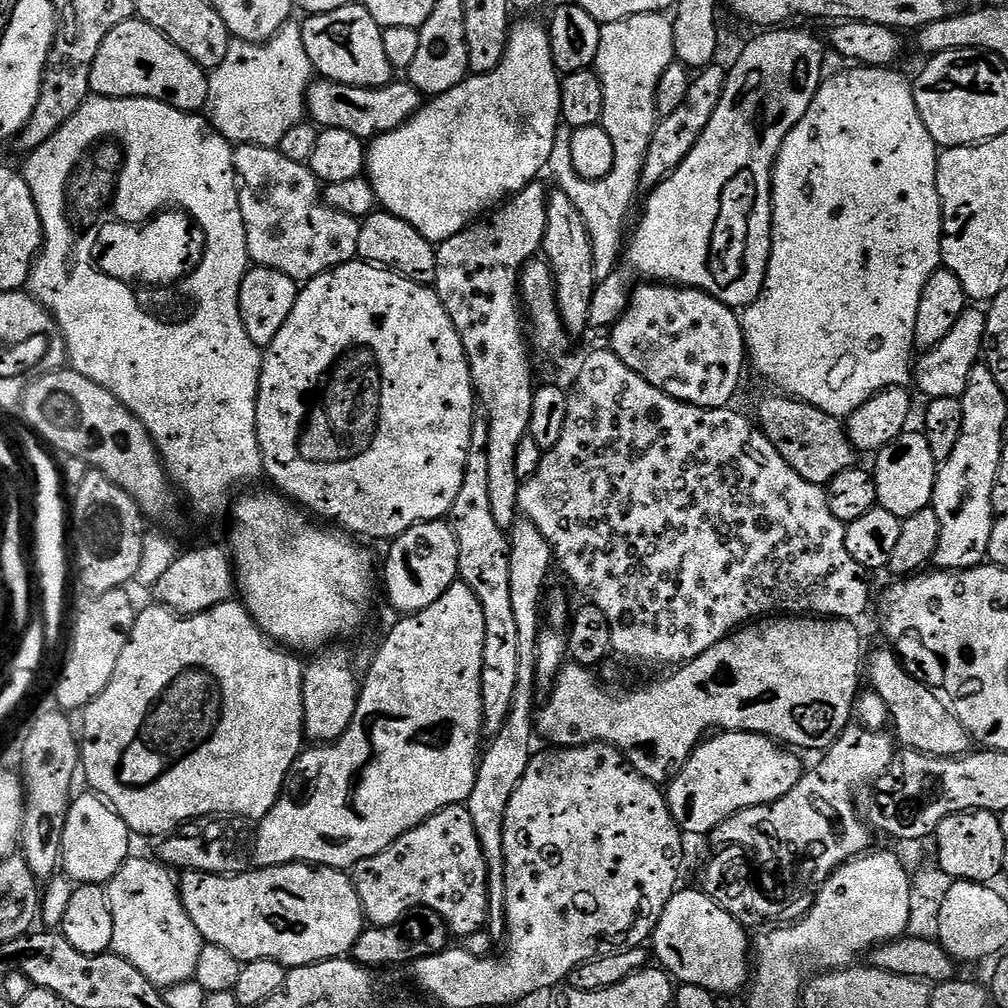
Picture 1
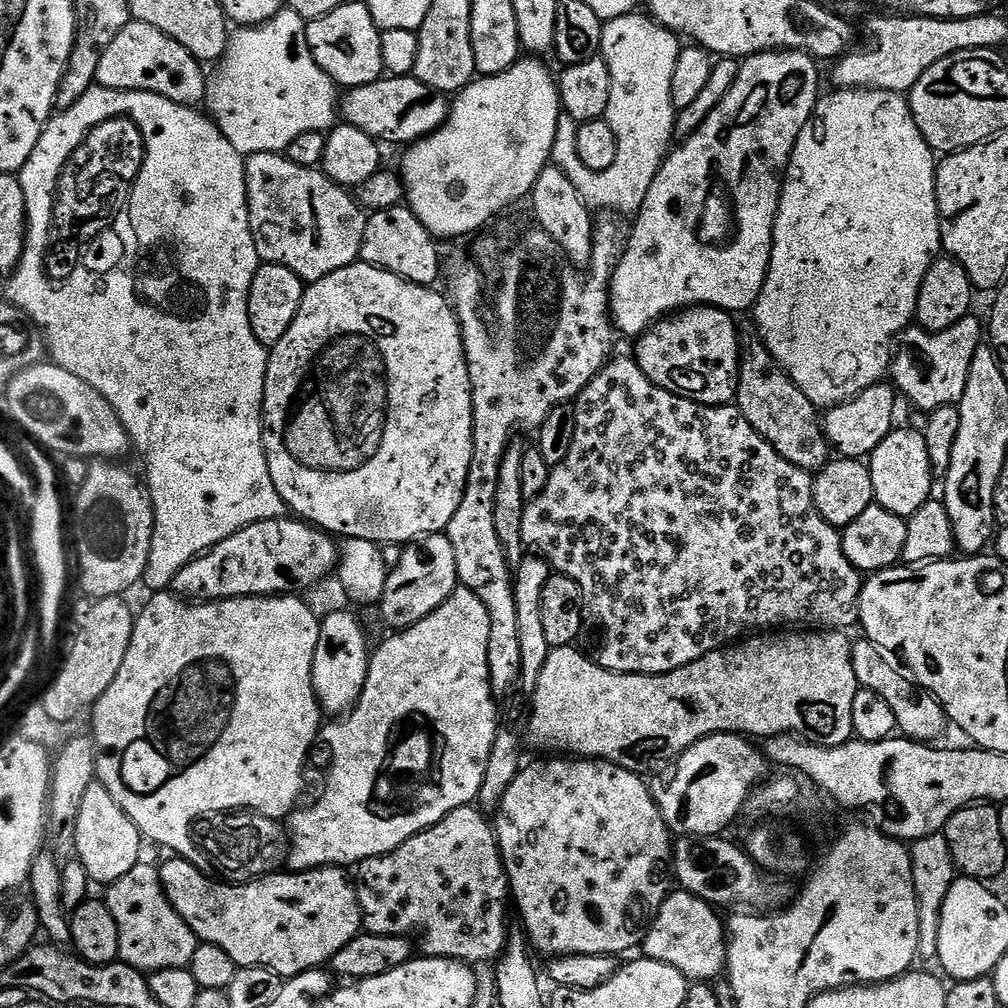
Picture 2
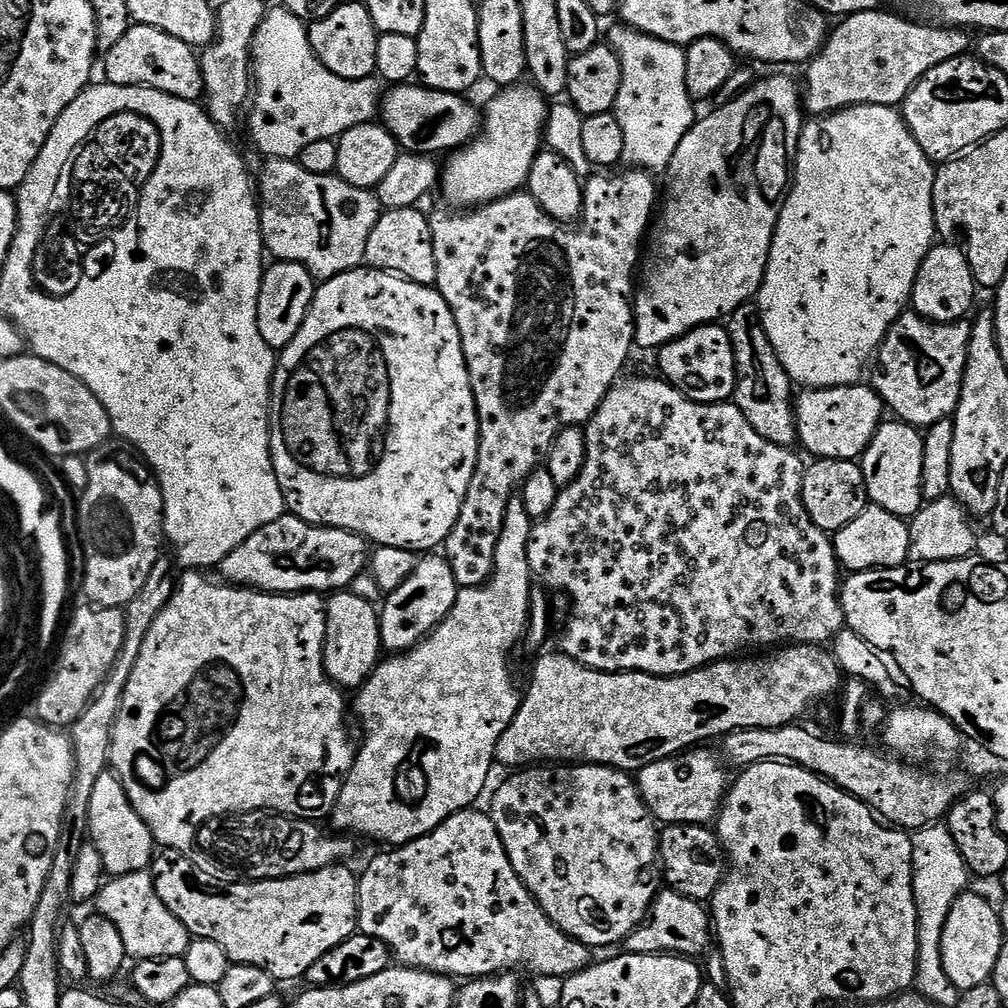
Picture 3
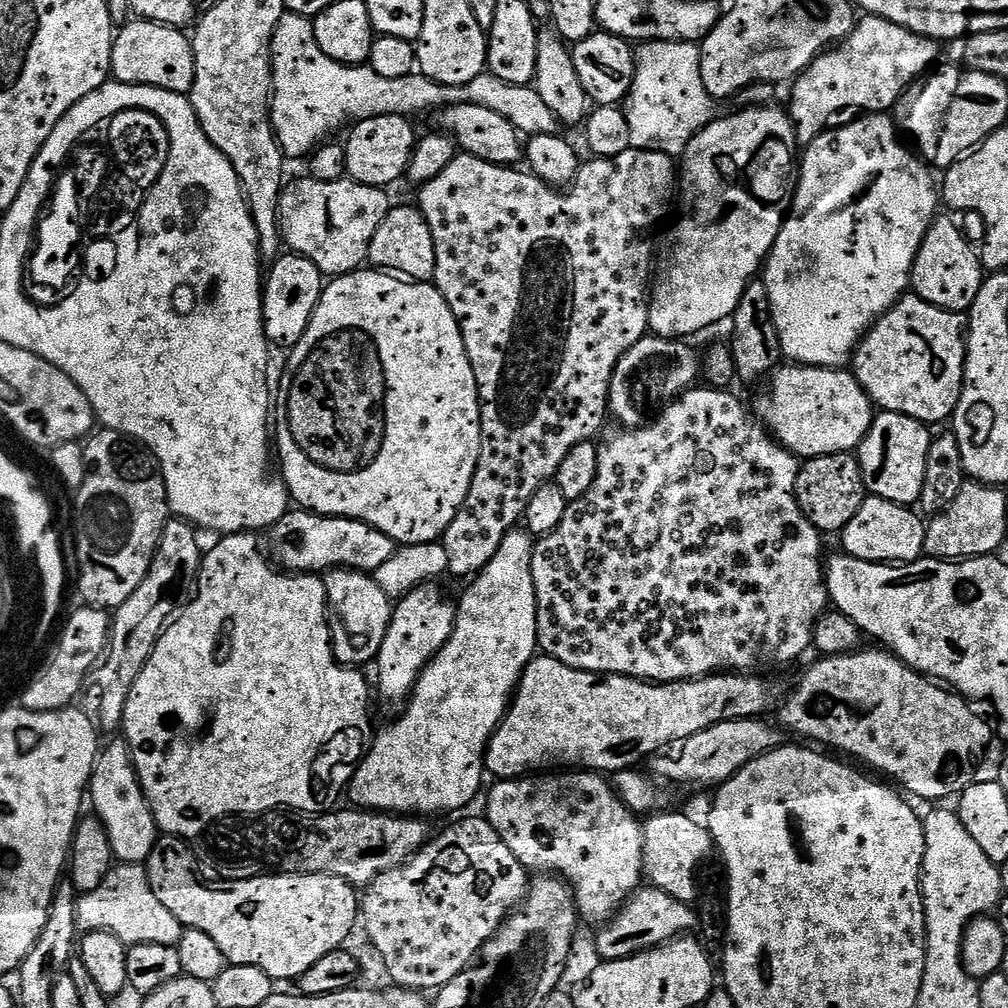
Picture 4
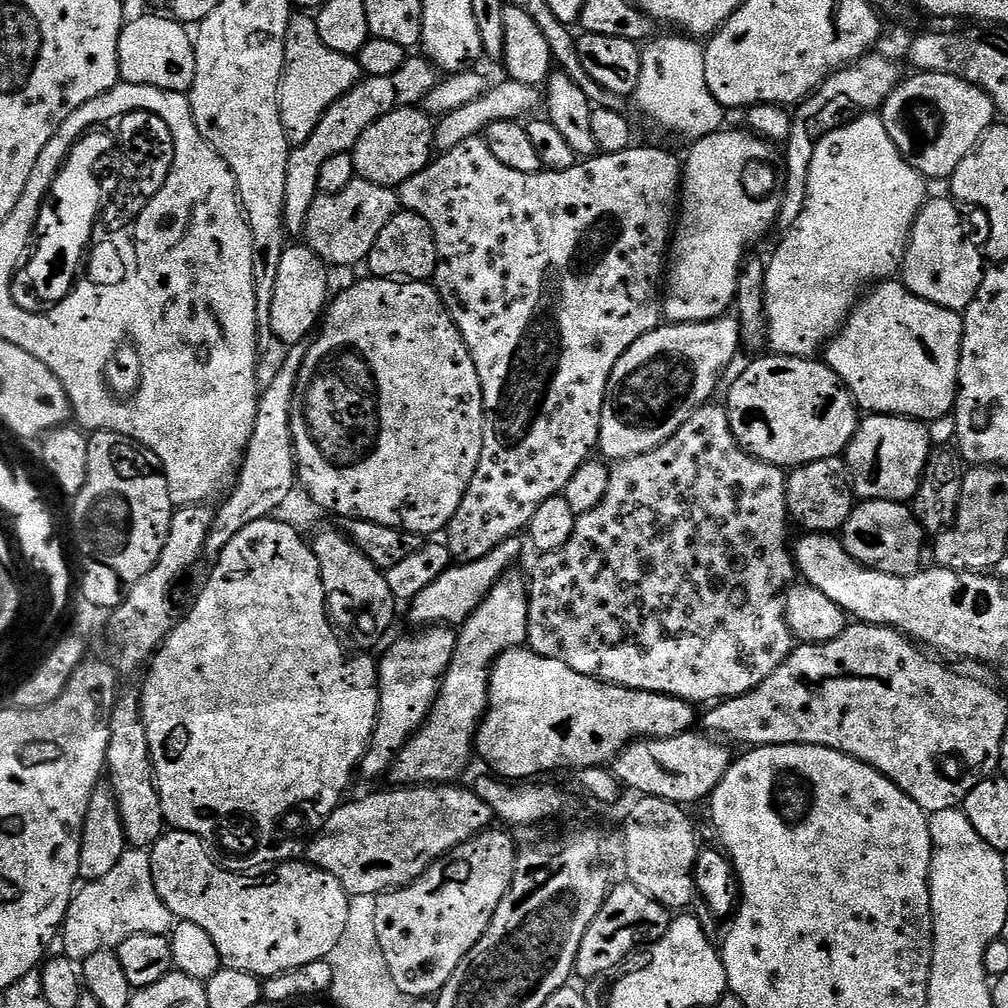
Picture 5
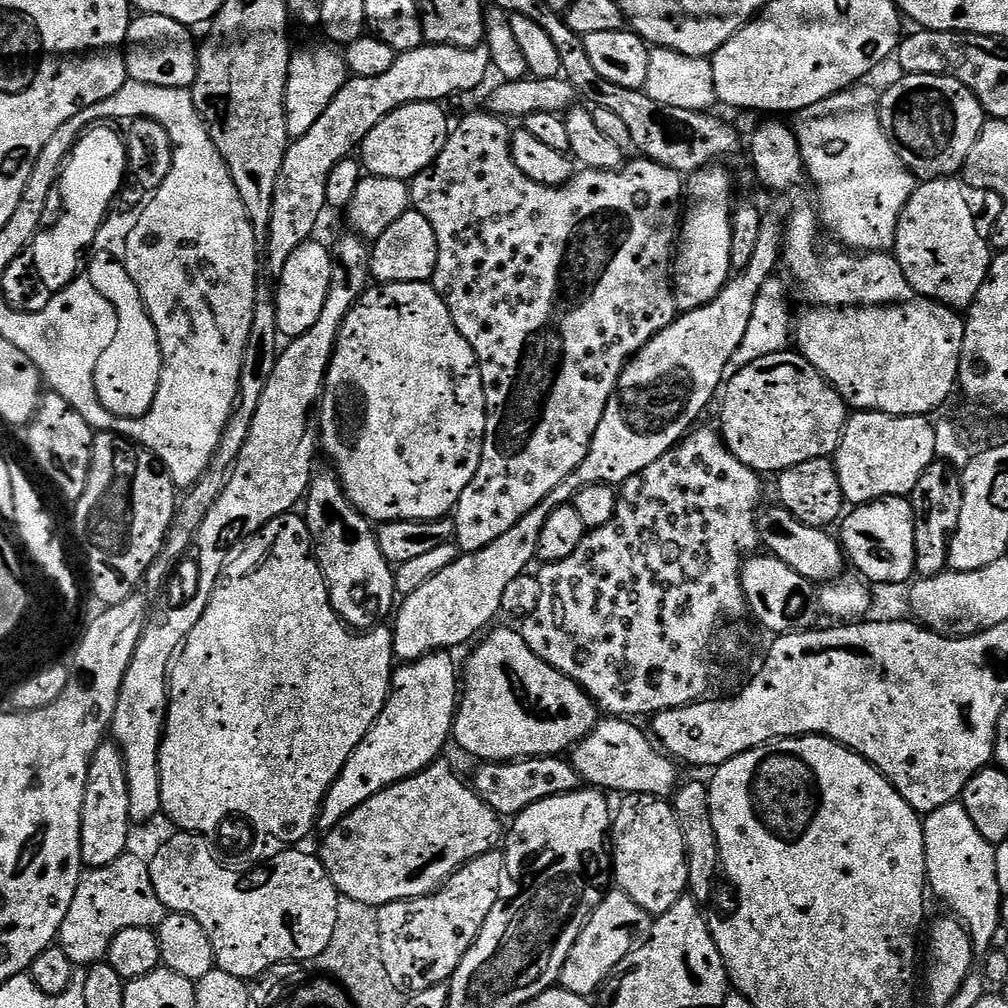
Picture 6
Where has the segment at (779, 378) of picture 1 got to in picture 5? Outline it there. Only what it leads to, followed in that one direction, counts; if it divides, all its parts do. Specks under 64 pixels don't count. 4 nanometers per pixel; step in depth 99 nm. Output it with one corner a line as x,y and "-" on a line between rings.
860,114
857,117
857,120
852,120
849,124
842,125
843,123
841,123
831,130
825,131
828,133
821,140
819,137
815,141
804,209
802,214
798,214
796,221
783,233
784,237
781,238
780,245
772,252
772,261
770,259
767,261
764,270
766,274
764,305
768,315
767,347
773,353
781,356
815,357
827,345
828,341
844,327
849,314
852,313
853,308
856,307
862,293
865,291
864,284
872,286
877,282
893,279
901,271
904,255
908,249
908,236
912,232
916,216
924,209
925,203
930,196
930,193
928,193
929,181
918,170
914,170
914,166
910,166
910,162
906,162
906,158
902,158
898,146
894,146
890,134
886,134
883,119
876,114

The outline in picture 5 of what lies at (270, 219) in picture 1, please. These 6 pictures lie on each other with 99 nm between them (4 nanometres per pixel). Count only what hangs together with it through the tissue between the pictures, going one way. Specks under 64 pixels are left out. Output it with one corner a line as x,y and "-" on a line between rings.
354,179
350,186
346,186
346,190
338,194
317,195
314,206
310,206
310,214
303,231
303,235
308,236
307,247
314,249
329,266
337,264
344,268
347,264
363,265
374,242
378,242
378,234
386,230
386,222
396,216
399,208
397,189

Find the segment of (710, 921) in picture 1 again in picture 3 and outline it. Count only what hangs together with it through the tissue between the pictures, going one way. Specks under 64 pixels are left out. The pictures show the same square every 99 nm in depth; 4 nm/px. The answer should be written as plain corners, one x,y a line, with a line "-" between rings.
660,890
652,901
652,910
647,920
627,938
628,952
650,956
653,954
675,954
689,958
700,958
710,948
710,912
701,901
692,900
671,890

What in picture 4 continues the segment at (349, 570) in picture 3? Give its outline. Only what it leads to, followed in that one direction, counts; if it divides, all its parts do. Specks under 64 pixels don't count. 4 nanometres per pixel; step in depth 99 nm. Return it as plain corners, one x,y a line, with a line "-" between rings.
289,510
267,536
276,551
279,567
293,574
324,574
333,568
353,568
356,572
375,574
378,566
383,566
398,547
382,530
374,530
374,526
361,520
318,516
303,510

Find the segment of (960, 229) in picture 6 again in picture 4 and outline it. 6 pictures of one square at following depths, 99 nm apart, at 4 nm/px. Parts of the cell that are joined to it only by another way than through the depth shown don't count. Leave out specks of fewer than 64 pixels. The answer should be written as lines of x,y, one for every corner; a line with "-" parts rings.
941,215
932,221
912,267
910,288
915,295
942,310
967,313
968,307
978,298
978,290
986,275
977,249
968,245
966,237
950,217

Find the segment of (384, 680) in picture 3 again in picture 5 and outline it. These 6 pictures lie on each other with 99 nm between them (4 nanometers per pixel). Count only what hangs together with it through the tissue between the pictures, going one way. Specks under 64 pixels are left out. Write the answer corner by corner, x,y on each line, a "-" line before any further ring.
516,570
505,572
504,577
492,587
490,594
486,594
484,601
476,607
474,614
470,614
470,618
459,625
454,658
440,682
440,690
436,694
436,699
432,701
432,708
422,727
408,739
408,745
392,761
390,777
392,776
393,785
448,786
459,781
456,779
463,774
468,759
473,759
476,729
488,705
488,673
503,652
521,647
528,639
528,590
529,585
525,577
523,580

